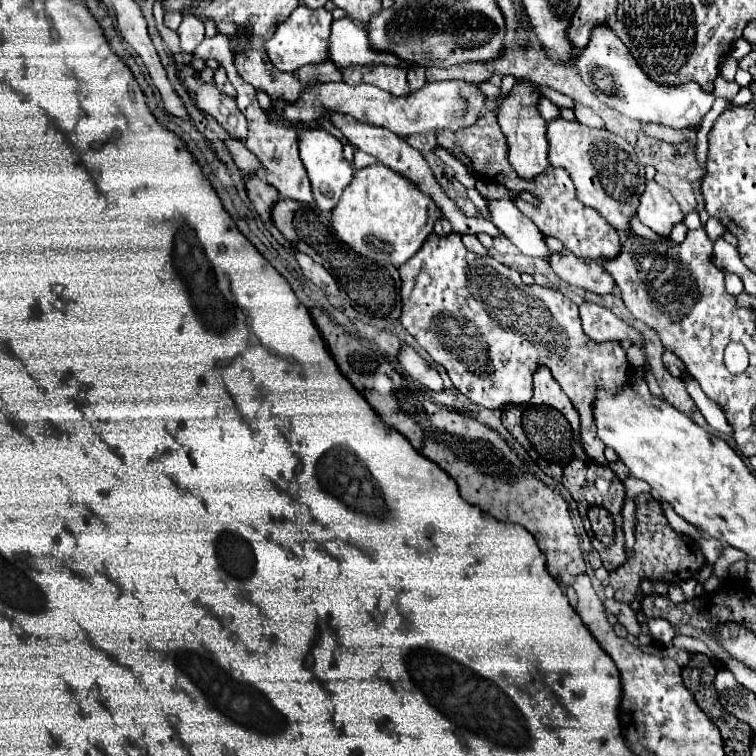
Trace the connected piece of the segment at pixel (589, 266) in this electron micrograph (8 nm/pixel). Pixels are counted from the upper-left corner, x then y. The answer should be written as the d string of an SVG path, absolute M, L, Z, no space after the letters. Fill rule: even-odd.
M569 250L553 254L549 258L549 264L561 280L573 286L581 286L595 294L611 294L615 288L613 278L607 274L607 270L599 262L577 258Z

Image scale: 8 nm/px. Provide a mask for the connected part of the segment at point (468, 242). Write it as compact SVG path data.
M463 234L461 238L463 238L463 244L467 246L467 250L471 250L471 252L475 252L475 254L481 254L481 256L487 254L487 250L481 246L481 242L477 240L477 236L473 236L473 234Z

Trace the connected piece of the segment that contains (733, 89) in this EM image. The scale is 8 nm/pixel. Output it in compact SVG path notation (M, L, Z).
M717 76L717 78L715 78L715 90L713 90L713 94L715 94L715 96L723 96L723 98L727 98L727 100L733 100L735 94L739 92L739 88L741 88L741 86L739 86L737 82L729 82L729 80Z

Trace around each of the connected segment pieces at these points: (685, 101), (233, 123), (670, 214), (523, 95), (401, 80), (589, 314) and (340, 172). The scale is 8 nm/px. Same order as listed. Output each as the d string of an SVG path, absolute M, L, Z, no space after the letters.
M597 26L593 30L593 40L587 48L579 52L575 66L579 70L581 80L597 94L597 98L603 104L639 122L663 124L677 130L699 128L703 116L711 110L715 100L715 96L701 90L697 82L671 86L671 84L659 84L647 78L647 74L641 70L637 60L629 54L627 46L607 26Z
M191 64L181 66L179 82L191 94L191 102L199 112L215 118L215 122L235 140L247 138L247 118L241 114L241 110L237 110L231 96L221 94L213 82L203 82Z
M655 180L647 182L637 216L645 226L649 226L659 236L669 236L673 226L685 218L681 216L681 208L677 200L671 196L671 192L659 186Z
M525 80L525 82L513 86L509 96L499 106L499 114L497 114L499 126L507 138L507 144L509 144L509 162L517 170L517 174L525 180L541 174L549 166L549 160L547 160L547 146L549 146L547 144L547 122L541 118L541 114L537 110L539 100L541 100L539 86Z
M353 66L347 70L341 70L345 82L349 84L373 84L385 92L391 92L395 96L409 94L409 82L407 82L407 68L399 66Z
M583 302L579 306L579 312L581 312L583 330L591 340L605 342L605 340L627 340L629 338L629 340L633 340L633 344L637 344L637 346L641 344L641 334L637 334L635 328L625 324L611 310L603 308L599 304Z
M299 130L299 152L311 180L311 192L313 192L315 204L321 210L331 212L337 206L337 200L341 198L345 186L353 178L353 168L343 158L343 144L327 130Z

